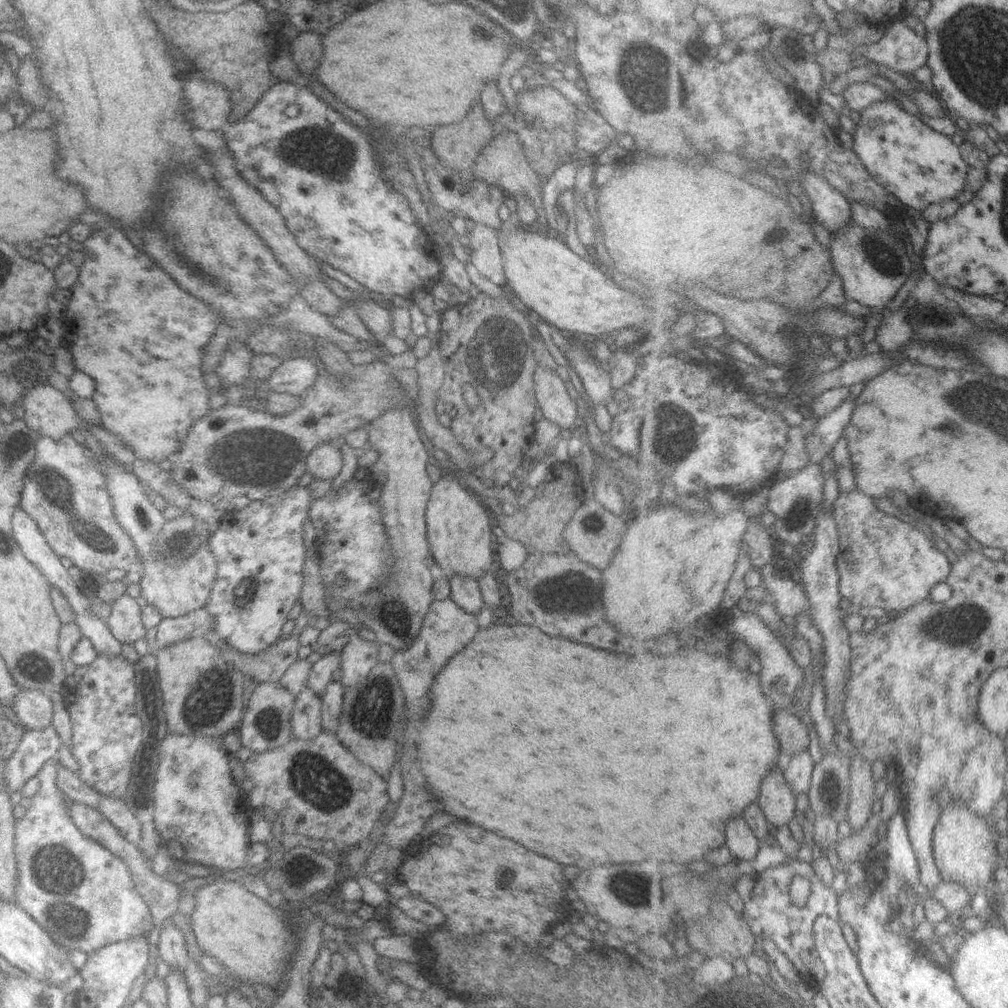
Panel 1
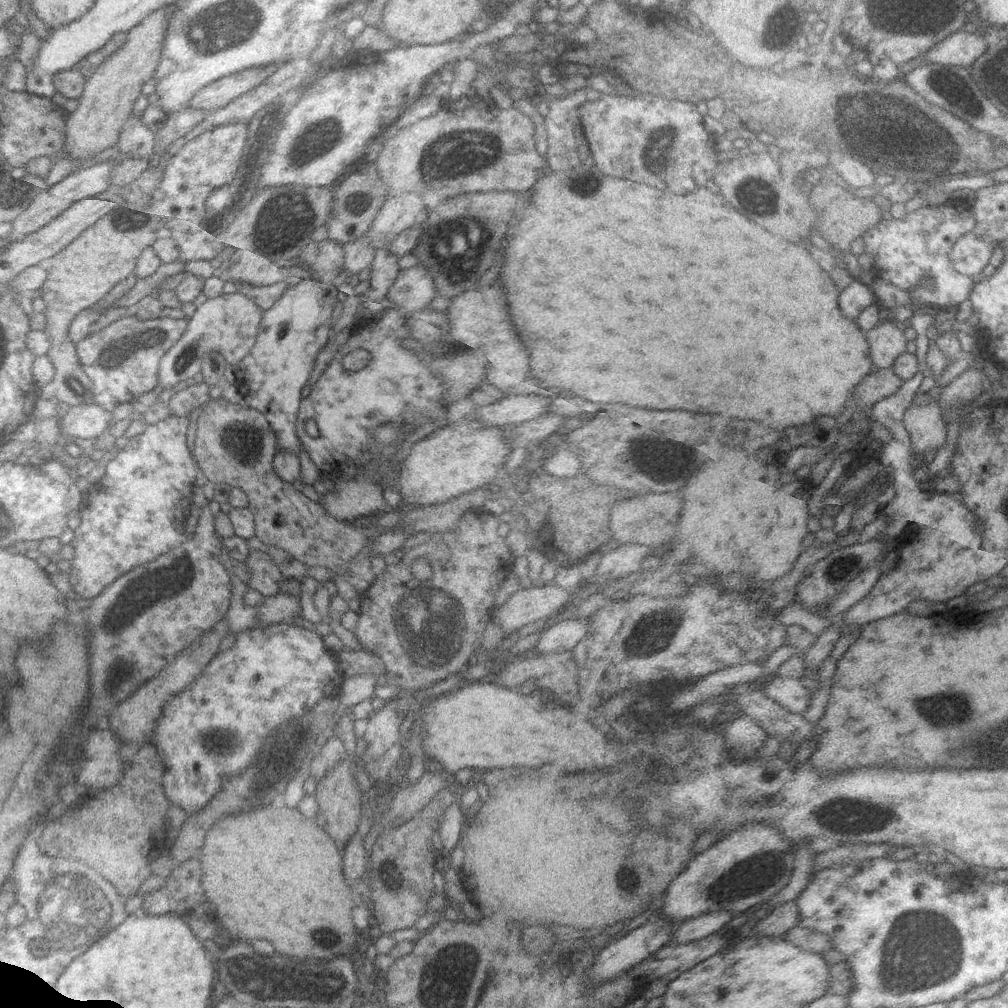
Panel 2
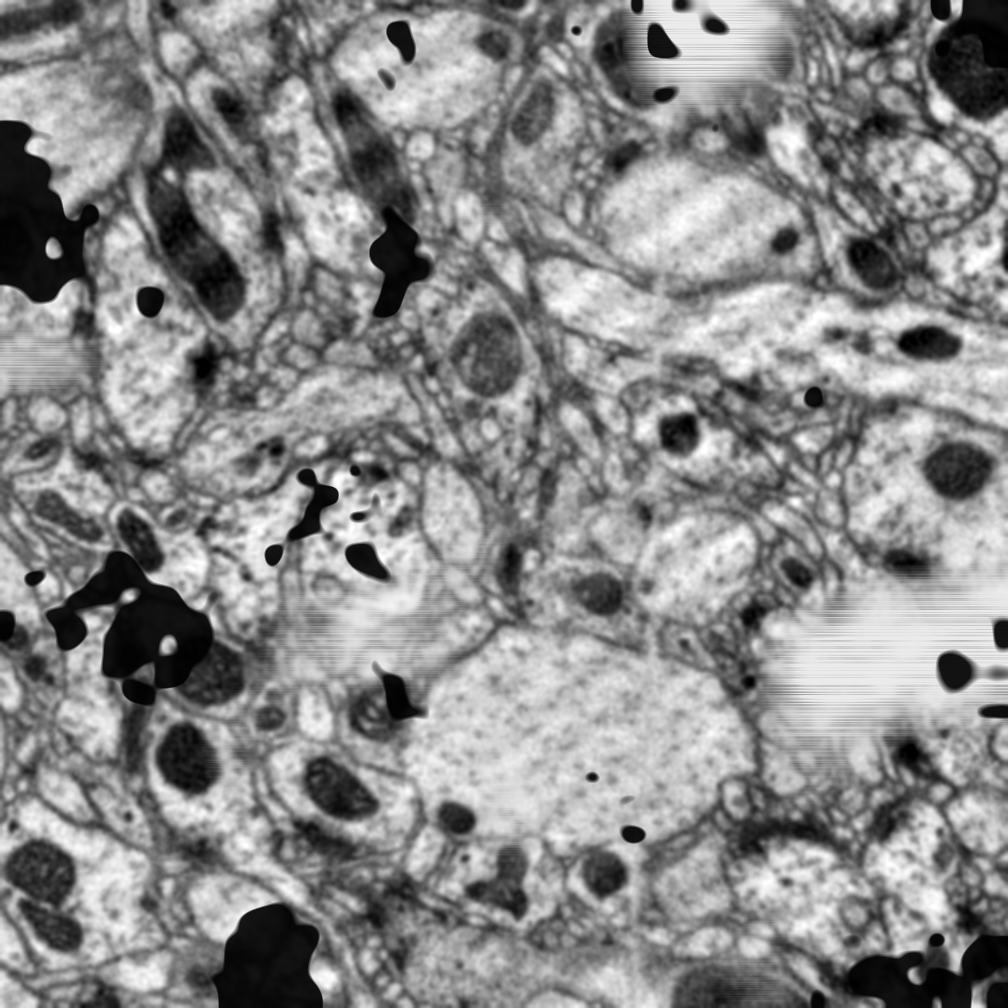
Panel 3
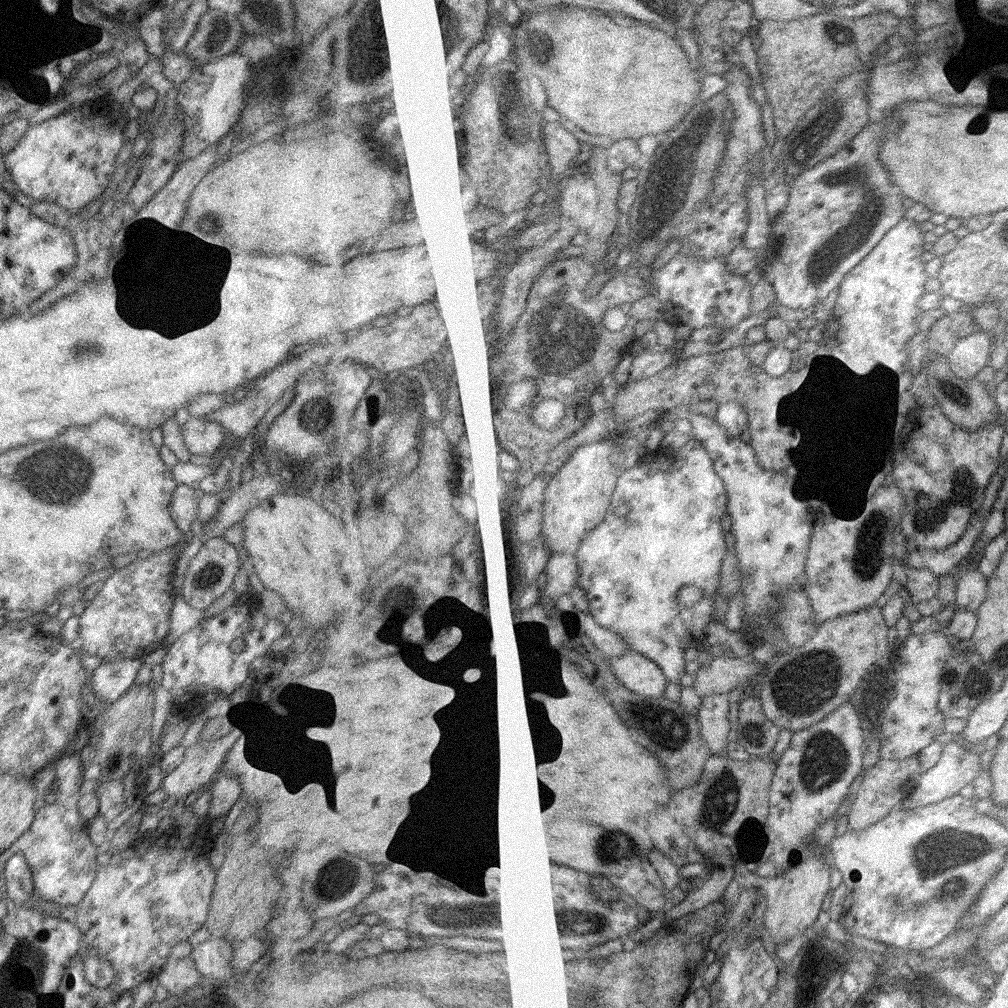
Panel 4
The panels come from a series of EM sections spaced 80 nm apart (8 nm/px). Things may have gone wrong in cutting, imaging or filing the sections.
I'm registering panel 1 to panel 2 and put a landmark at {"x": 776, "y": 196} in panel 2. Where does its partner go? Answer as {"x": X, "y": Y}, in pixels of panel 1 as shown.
{"x": 648, "y": 901}

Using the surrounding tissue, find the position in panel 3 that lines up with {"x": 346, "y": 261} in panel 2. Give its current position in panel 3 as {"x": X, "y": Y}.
{"x": 296, "y": 668}

